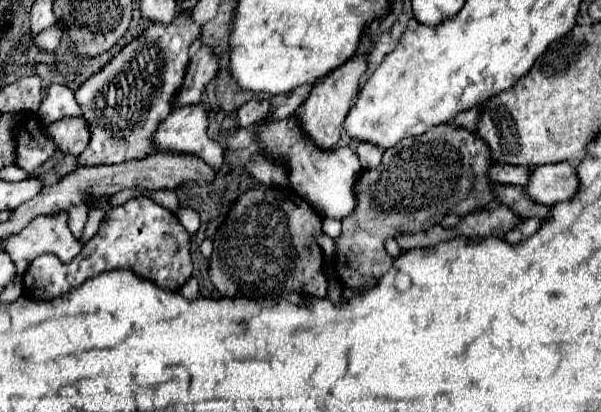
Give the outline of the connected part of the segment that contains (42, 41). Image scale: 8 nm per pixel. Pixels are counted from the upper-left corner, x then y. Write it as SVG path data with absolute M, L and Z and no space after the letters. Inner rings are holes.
M58 23L58 25L50 27L50 29L42 31L42 33L36 35L36 37L32 37L32 35L28 33L28 37L24 37L24 45L32 43L32 45L44 49L44 51L54 51L54 49L60 45L62 33L64 33L64 27L60 27L60 23Z

